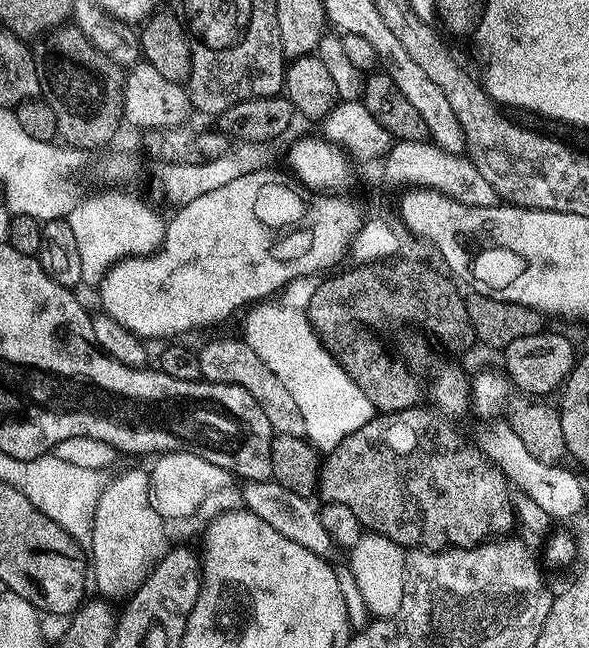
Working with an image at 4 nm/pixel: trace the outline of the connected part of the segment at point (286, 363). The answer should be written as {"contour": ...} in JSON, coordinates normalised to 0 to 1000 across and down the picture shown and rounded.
{"contour":[[[514,426],[492,434],[463,458],[433,468],[418,483],[414,512],[411,522],[431,540],[445,559],[452,559],[479,596],[491,603],[506,633],[513,637],[514,651],[520,654],[518,674],[547,698],[567,693],[574,682],[601,665],[611,664],[621,651],[638,640],[637,630],[621,608],[616,608],[598,583],[579,568],[579,562],[553,542],[550,531],[538,520],[530,500],[525,497],[526,461],[533,457],[542,434],[535,427]]]}

